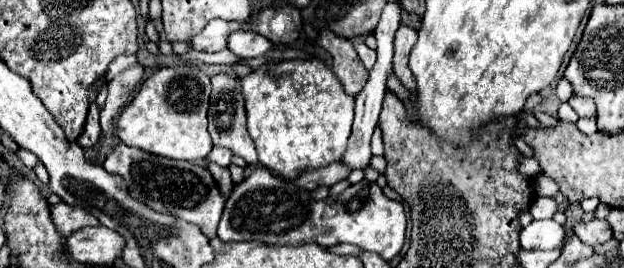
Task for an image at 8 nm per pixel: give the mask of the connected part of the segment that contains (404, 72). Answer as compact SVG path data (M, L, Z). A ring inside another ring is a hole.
M401 25L401 29L397 31L397 37L395 37L393 71L411 93L417 93L417 83L415 83L415 77L413 77L413 73L411 73L407 63L409 63L409 53L411 53L415 41L417 41L417 31L413 27Z

